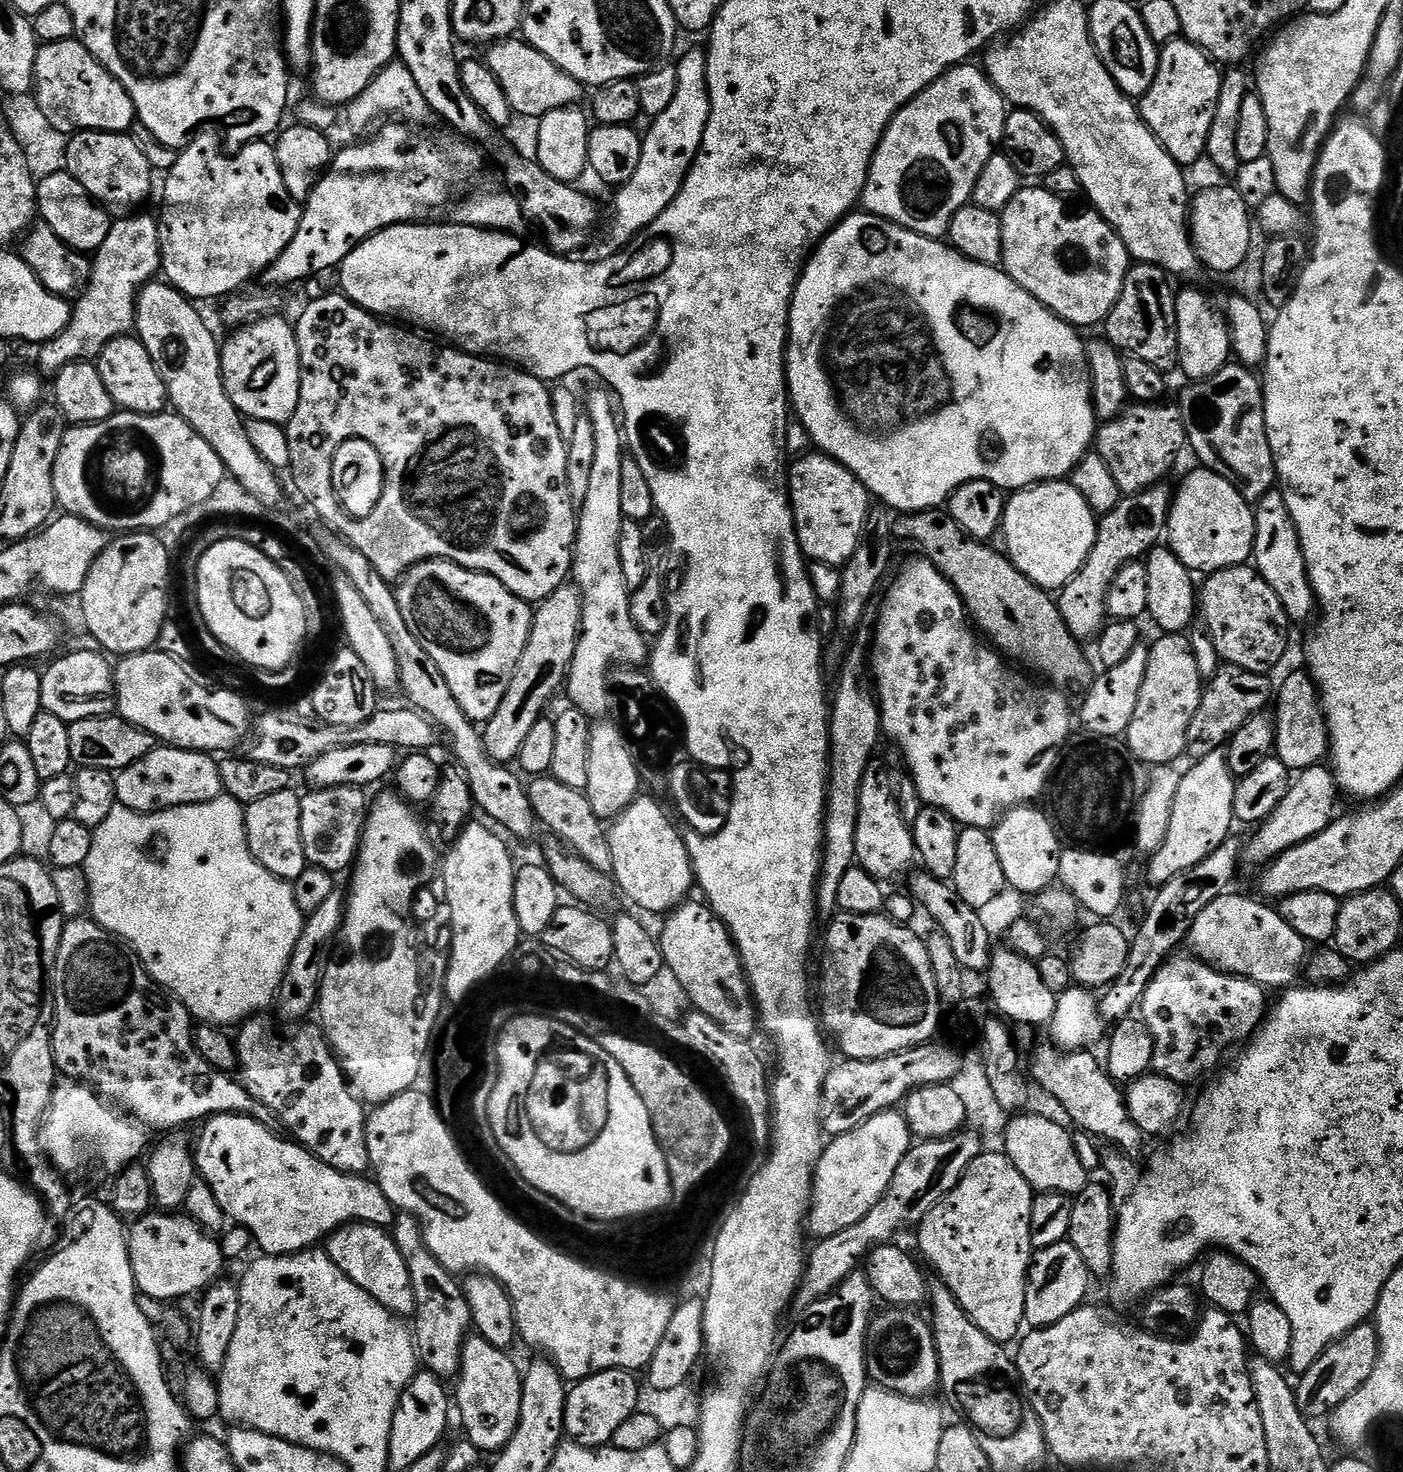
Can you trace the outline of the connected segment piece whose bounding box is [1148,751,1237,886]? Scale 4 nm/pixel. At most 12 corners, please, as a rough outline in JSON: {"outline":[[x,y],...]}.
{"outline":[[1223,751],[1185,771],[1148,880],[1170,882],[1233,835]]}

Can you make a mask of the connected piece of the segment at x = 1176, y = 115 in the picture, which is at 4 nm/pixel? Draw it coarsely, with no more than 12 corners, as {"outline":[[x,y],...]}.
{"outline":[[1163,45],[1140,116],[1176,164],[1208,151],[1221,69]]}

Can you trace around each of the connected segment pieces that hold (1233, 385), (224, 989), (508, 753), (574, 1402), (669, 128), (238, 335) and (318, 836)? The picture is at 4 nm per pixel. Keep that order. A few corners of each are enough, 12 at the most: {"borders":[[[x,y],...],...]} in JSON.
{"borders":[[[1229,363],[1178,399],[1197,461],[1255,502],[1277,478],[1262,380]],[[245,805],[95,828],[91,919],[208,1026],[276,999],[305,915]],[[566,582],[535,605],[526,650],[483,725],[494,763],[522,741],[565,683],[580,592]],[[611,1368],[568,1388],[564,1431],[611,1445],[639,1409],[641,1381]],[[708,54],[674,64],[674,102],[615,189],[613,256],[678,198],[710,118]],[[280,314],[220,349],[224,389],[248,420],[298,406],[296,329]],[[365,789],[300,797],[309,865],[347,873],[370,807]]]}

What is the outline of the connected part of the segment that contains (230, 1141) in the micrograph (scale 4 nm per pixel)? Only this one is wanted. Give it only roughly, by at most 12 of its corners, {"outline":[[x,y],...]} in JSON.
{"outline":[[247,1114],[210,1116],[199,1179],[260,1252],[387,1225],[376,1182]]}

